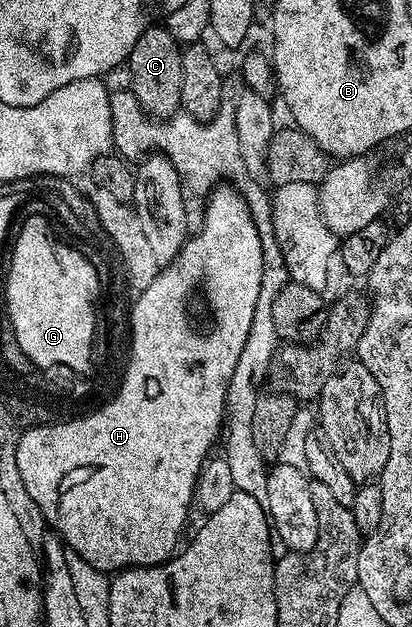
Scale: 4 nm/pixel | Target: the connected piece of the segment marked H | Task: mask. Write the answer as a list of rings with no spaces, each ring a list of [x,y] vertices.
[[[220,185],[214,188],[206,199],[207,208],[203,211],[203,224],[200,225],[199,232],[196,235],[194,232],[183,244],[183,248],[172,257],[170,263],[159,270],[157,277],[153,277],[153,285],[149,285],[149,289],[134,296],[135,301],[131,309],[135,313],[136,352],[135,363],[129,368],[126,389],[103,411],[103,415],[89,417],[87,423],[71,423],[63,426],[63,431],[35,431],[29,438],[23,439],[23,443],[27,445],[23,449],[23,481],[29,497],[37,501],[37,509],[41,509],[48,528],[58,535],[76,556],[104,573],[118,573],[128,567],[158,567],[160,563],[167,562],[176,554],[180,546],[179,534],[187,523],[187,514],[193,511],[195,482],[199,480],[199,470],[212,454],[211,445],[214,441],[216,444],[220,438],[221,428],[225,423],[227,386],[241,355],[241,349],[245,347],[245,341],[249,337],[255,310],[261,306],[259,294],[263,291],[263,271],[265,272],[261,237],[257,237],[257,225],[253,225],[253,217],[241,193],[230,185]]]

